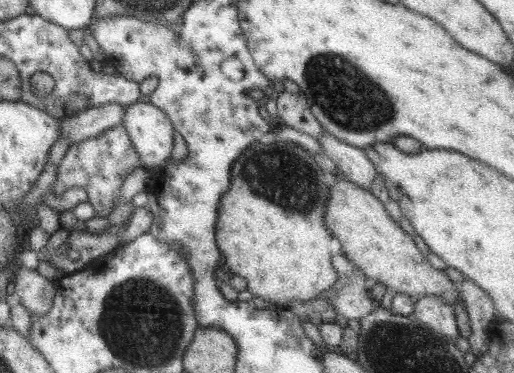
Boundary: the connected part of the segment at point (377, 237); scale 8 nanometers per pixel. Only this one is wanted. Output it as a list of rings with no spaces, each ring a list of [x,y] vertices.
[[[338,173],[328,191],[328,200],[324,209],[325,230],[333,236],[335,250],[345,255],[345,258],[365,277],[373,279],[376,284],[396,293],[403,293],[413,299],[427,295],[437,295],[443,303],[454,305],[459,300],[453,283],[445,276],[443,270],[433,269],[426,257],[415,246],[412,238],[404,233],[399,225],[389,217],[382,204],[371,191],[359,187]]]

